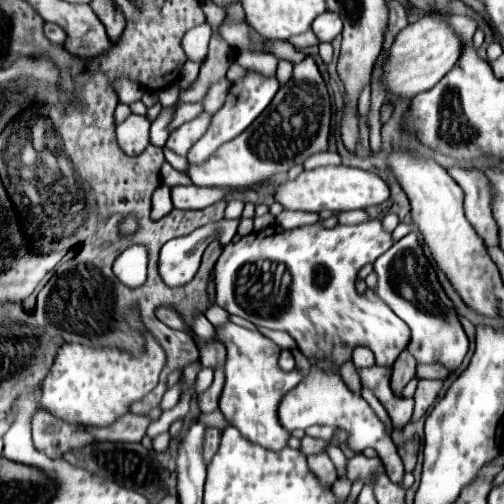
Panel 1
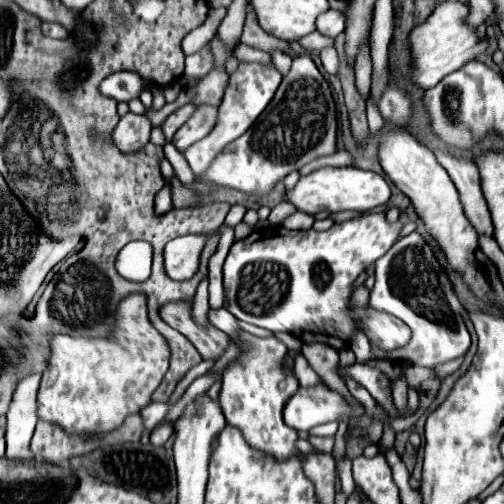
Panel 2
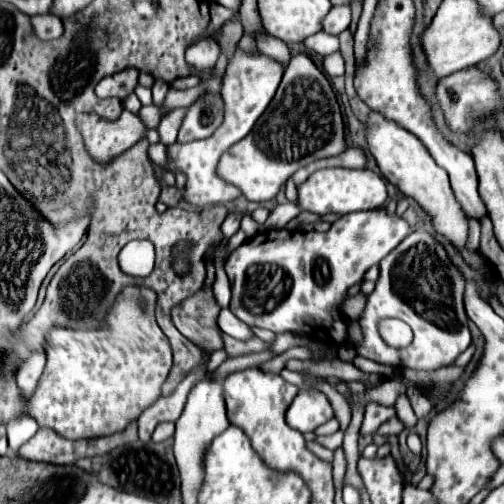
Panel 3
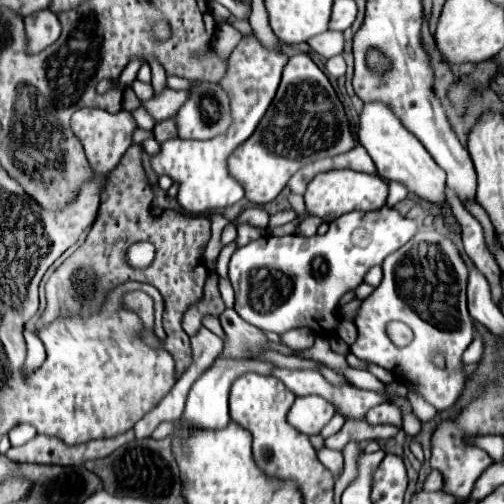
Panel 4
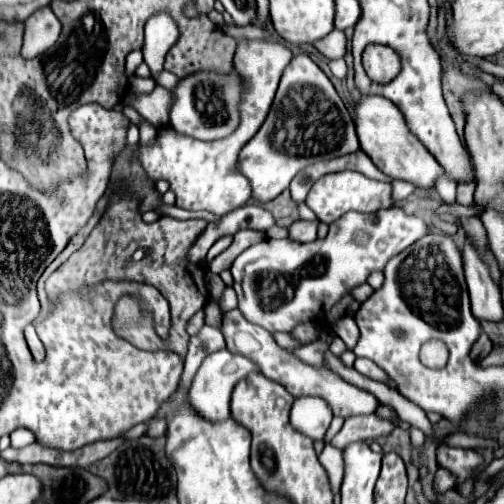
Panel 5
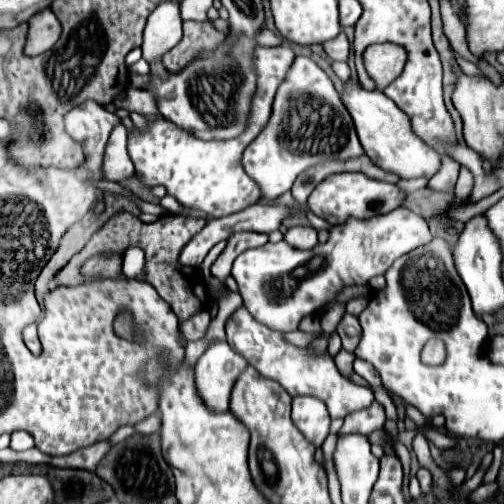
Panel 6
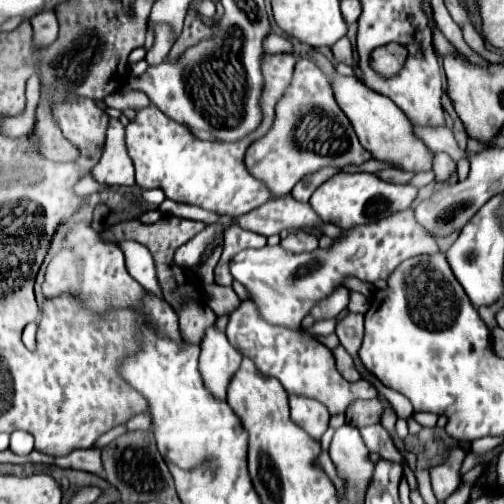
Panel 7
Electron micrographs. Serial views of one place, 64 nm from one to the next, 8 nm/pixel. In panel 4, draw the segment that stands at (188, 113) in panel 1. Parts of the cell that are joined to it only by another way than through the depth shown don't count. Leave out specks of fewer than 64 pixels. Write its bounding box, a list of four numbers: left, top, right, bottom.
[154,118,176,140]

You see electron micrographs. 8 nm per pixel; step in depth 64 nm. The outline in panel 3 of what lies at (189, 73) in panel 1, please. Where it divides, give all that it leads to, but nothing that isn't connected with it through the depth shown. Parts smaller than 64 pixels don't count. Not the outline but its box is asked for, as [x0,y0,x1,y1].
[188,38,220,68]

